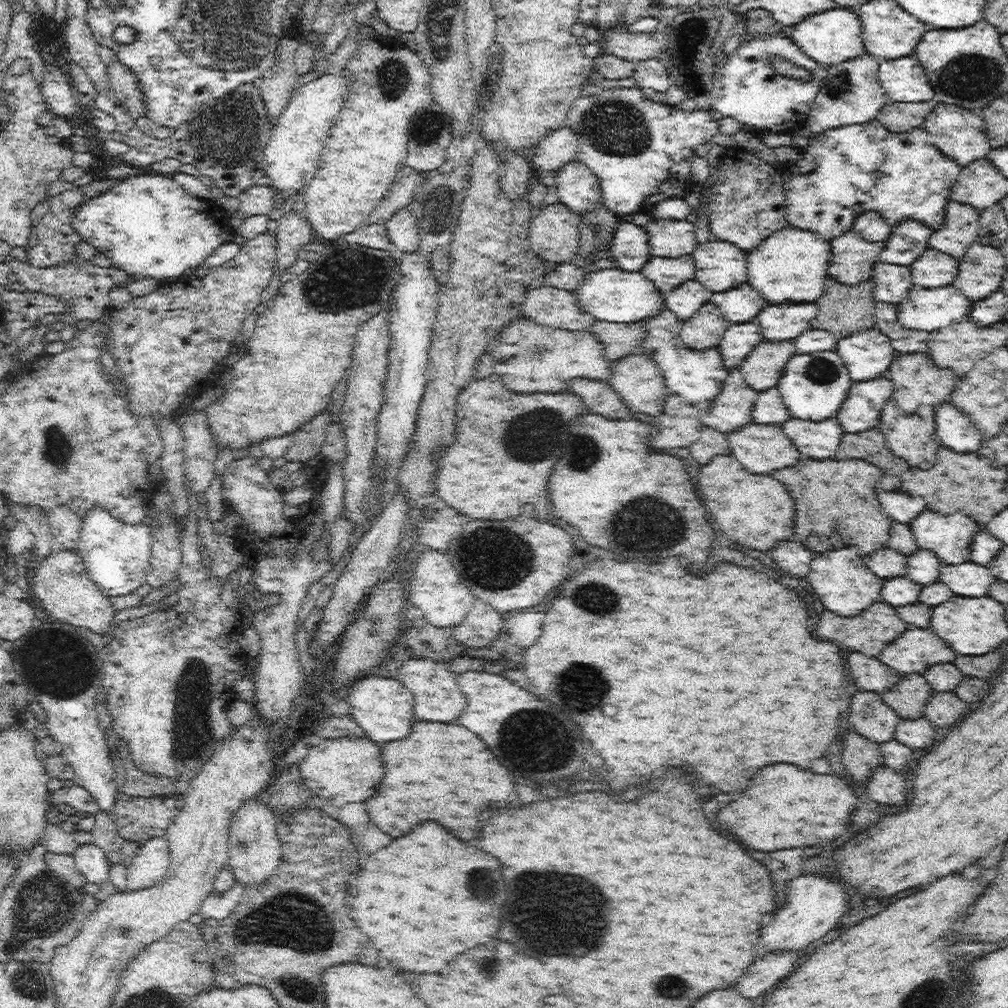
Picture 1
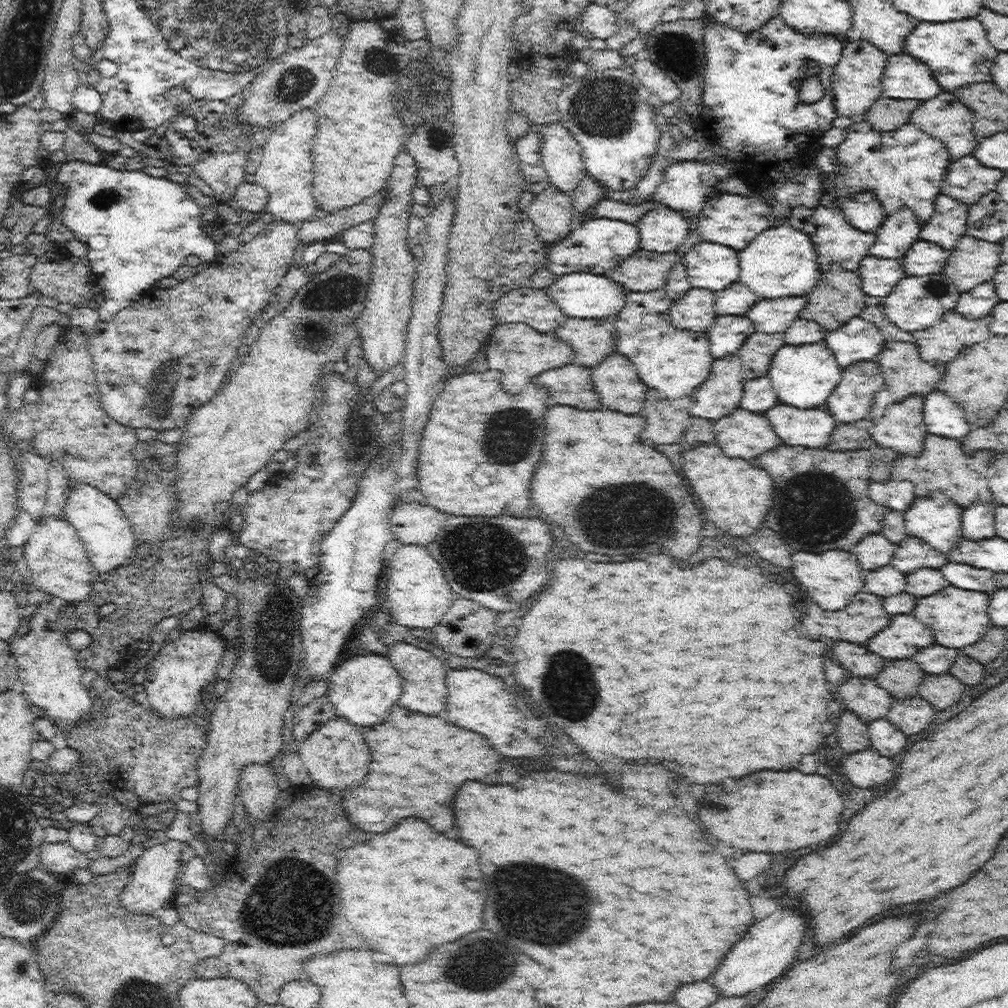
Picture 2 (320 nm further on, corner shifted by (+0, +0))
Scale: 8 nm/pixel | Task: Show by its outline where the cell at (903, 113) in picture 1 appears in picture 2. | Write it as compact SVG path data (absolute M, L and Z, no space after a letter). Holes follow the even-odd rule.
M881 96L865 114L864 120L878 130L898 130L910 122L912 113L919 109L922 103L923 101L916 99L900 100Z

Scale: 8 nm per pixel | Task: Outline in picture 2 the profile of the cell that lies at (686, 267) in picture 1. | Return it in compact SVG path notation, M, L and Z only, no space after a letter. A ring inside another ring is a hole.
M640 248L623 260L610 275L630 292L664 289L672 269L682 262L678 251L659 253Z

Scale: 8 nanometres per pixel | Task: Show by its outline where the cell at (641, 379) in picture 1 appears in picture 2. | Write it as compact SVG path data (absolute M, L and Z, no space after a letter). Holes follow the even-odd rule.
M614 352L591 370L595 389L604 406L624 414L636 414L644 408L648 388L640 380L636 365L626 355Z

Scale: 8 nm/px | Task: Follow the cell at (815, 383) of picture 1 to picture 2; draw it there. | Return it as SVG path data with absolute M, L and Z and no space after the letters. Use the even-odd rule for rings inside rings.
M824 343L786 344L776 353L767 375L771 378L780 404L810 410L825 408L828 398L840 384L843 370L835 354Z

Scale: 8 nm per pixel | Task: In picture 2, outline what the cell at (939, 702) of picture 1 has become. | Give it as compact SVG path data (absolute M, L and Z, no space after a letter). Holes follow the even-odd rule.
M951 673L944 676L926 674L919 686L919 696L937 711L946 710L960 702L965 687L965 684Z

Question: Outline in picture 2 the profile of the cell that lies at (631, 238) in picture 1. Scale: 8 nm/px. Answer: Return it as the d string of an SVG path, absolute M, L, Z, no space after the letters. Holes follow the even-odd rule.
M609 218L590 219L576 224L560 243L548 247L548 268L552 274L567 275L570 273L592 273L608 275L641 247L639 226L621 220Z

